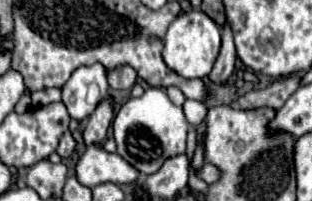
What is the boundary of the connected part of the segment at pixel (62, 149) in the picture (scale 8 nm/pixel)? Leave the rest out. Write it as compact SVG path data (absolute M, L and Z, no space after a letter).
M67 132L67 134L63 134L63 138L59 140L59 146L57 146L57 154L59 154L61 158L69 158L69 156L73 154L75 146L77 146L75 138L71 136L71 132Z

